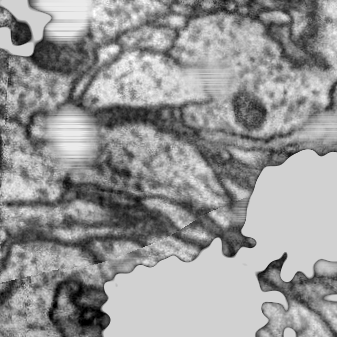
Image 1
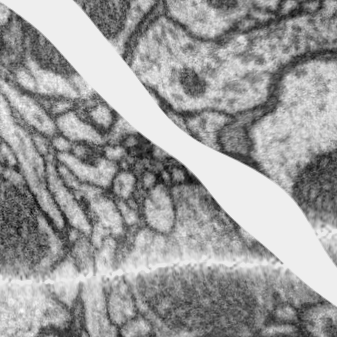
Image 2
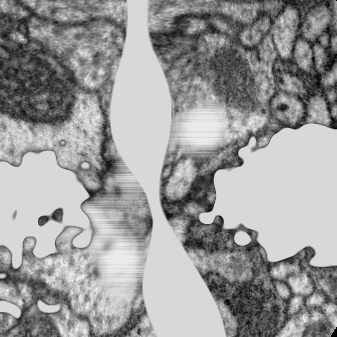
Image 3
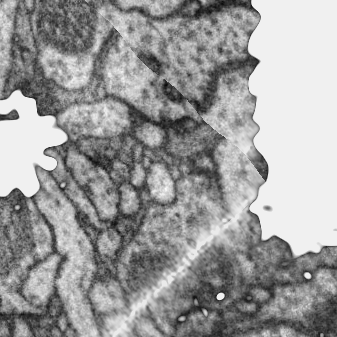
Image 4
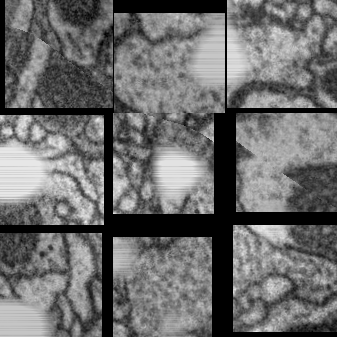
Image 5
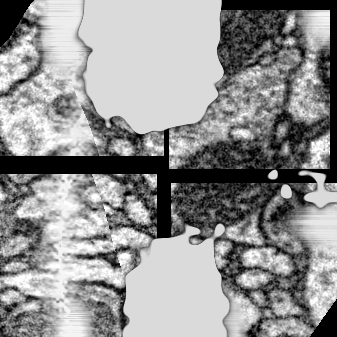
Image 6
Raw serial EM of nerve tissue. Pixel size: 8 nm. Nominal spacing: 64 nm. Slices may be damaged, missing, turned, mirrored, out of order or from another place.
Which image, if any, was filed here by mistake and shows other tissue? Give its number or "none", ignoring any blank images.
1

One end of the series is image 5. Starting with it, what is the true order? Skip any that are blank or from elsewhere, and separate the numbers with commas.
5, 3, 4, 6, 2

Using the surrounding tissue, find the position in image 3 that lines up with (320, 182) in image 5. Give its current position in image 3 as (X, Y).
(17, 100)

